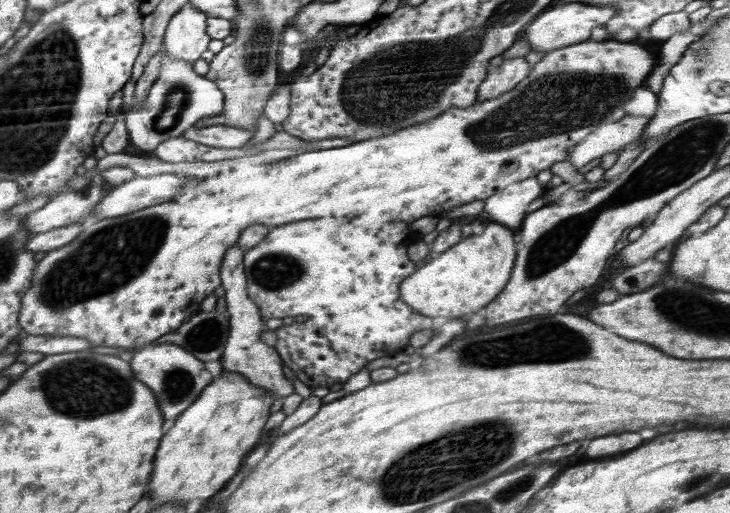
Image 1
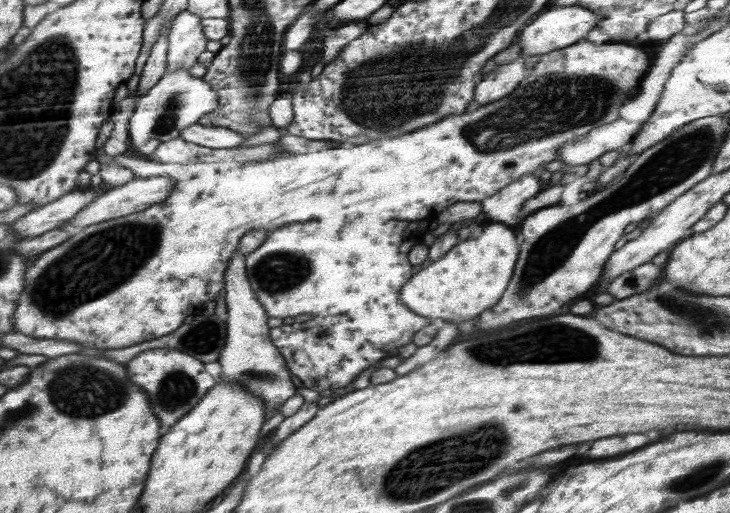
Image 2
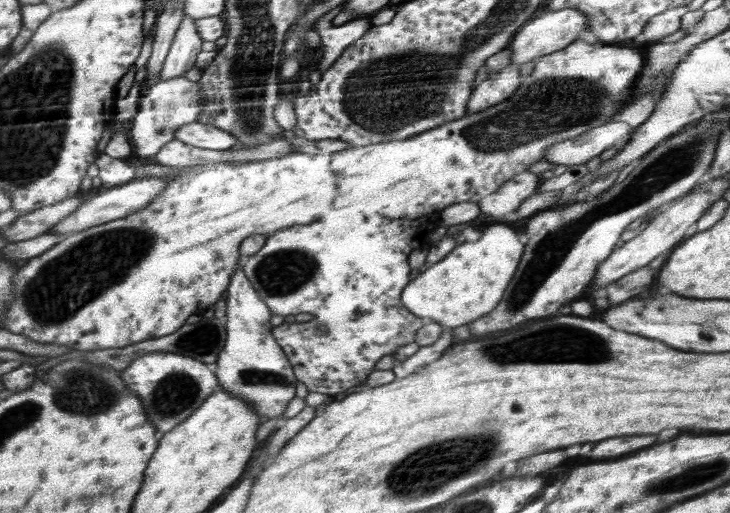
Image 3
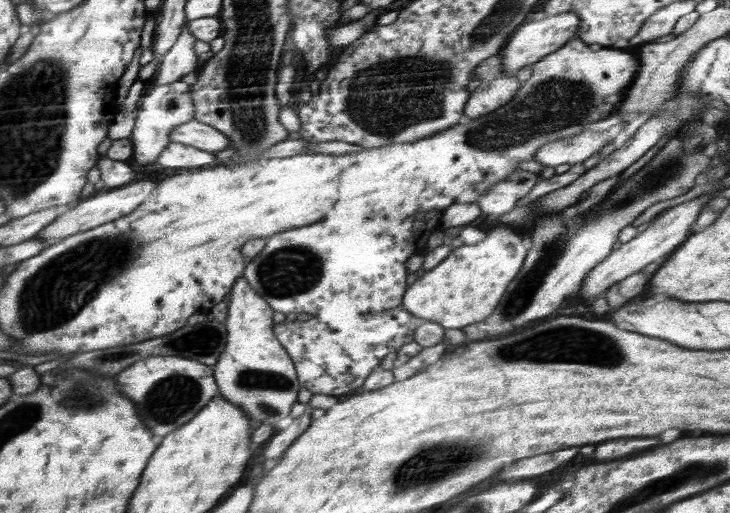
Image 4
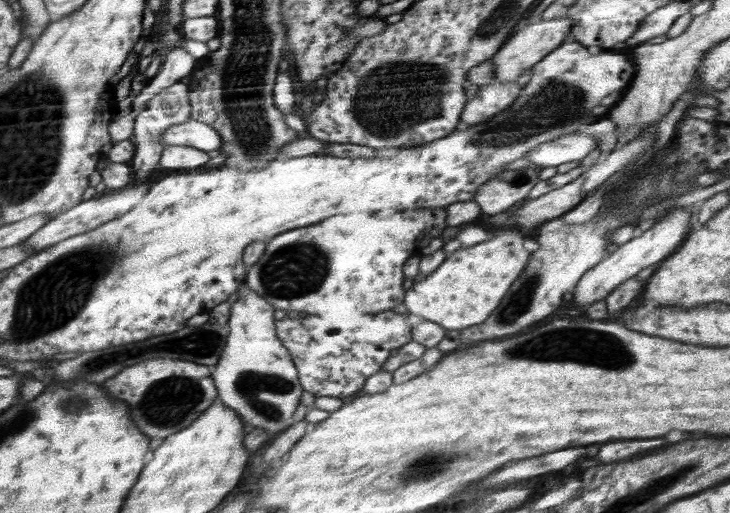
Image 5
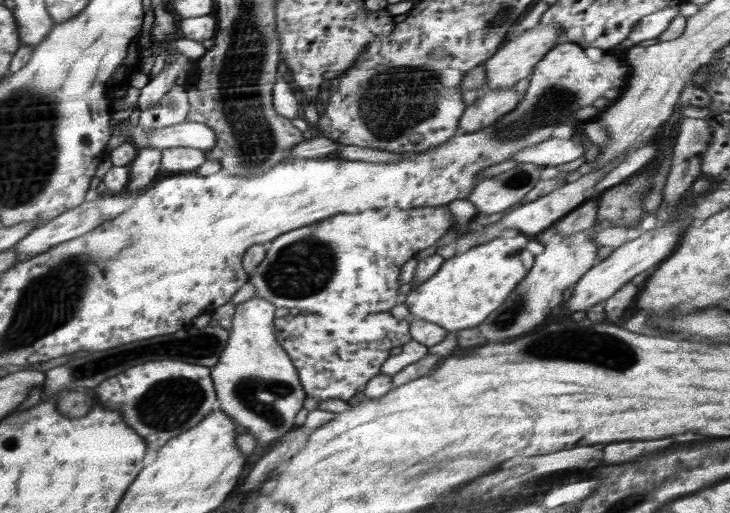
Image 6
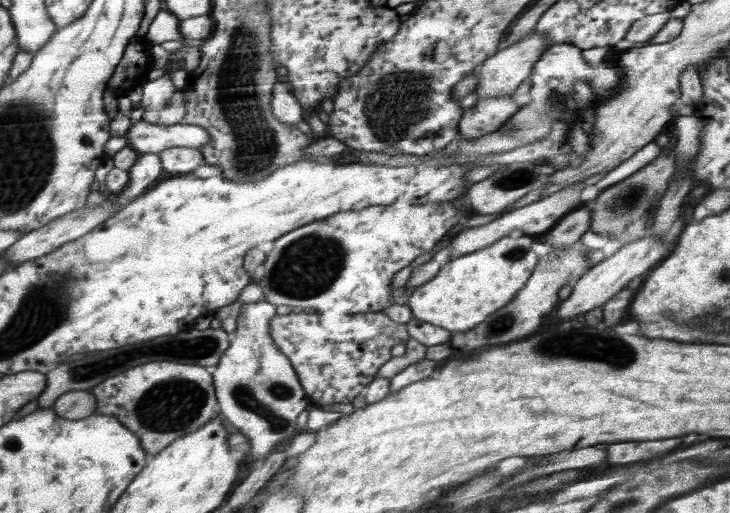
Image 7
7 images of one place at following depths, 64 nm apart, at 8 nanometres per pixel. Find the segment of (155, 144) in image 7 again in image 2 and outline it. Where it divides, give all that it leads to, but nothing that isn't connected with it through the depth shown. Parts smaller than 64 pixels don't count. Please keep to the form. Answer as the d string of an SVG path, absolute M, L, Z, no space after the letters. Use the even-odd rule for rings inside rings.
M193 124L182 130L179 137L208 148L240 147L245 141L244 135L221 126L202 126Z

